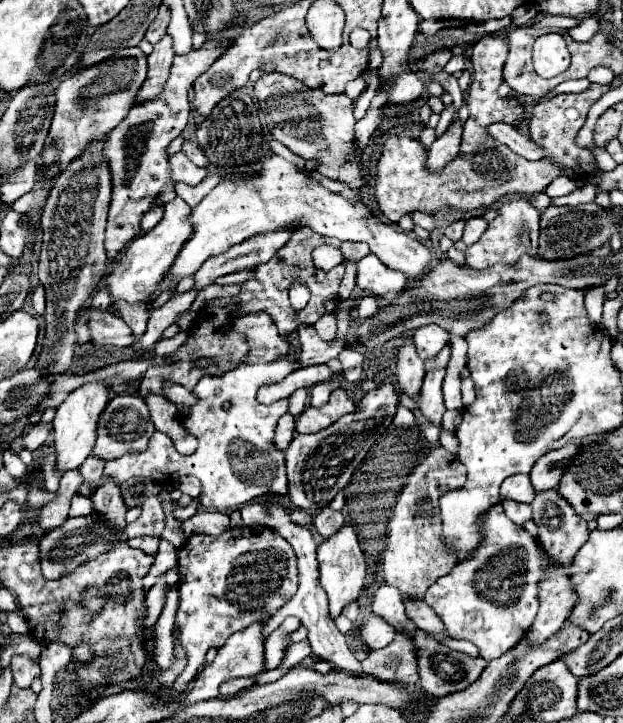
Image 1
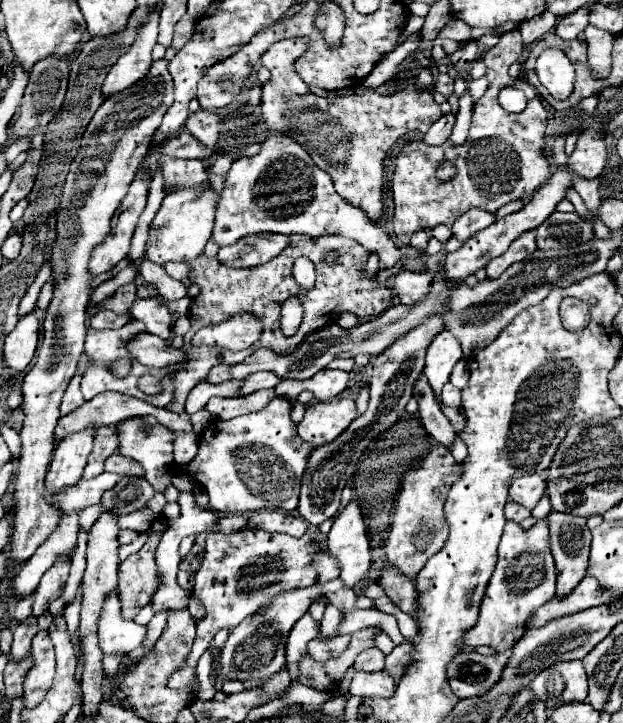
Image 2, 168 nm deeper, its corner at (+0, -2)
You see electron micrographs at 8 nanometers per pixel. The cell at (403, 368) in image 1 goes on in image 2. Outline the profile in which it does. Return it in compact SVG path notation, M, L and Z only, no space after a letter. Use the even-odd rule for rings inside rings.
M421 374L413 386L413 398L419 402L419 416L423 426L427 428L427 432L443 446L451 446L453 438L457 436L455 430L451 428L449 420L443 416L439 400L433 396L431 386L425 378L425 374Z

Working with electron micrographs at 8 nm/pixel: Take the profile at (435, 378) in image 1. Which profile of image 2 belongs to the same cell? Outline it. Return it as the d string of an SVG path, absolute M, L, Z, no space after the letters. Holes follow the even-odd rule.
M441 330L427 348L423 368L423 374L427 376L437 398L441 396L441 388L445 386L445 382L449 382L449 374L459 360L461 360L459 342L455 340L455 336L451 336L451 332Z

